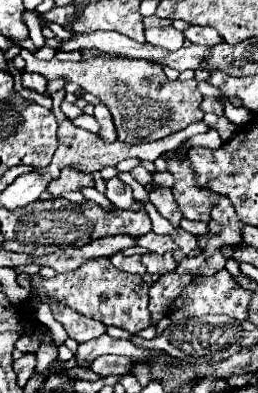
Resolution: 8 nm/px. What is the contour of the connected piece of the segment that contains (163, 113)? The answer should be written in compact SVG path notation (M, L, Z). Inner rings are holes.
M22 49L20 55L26 61L30 73L40 73L44 77L66 77L66 81L78 83L86 93L92 93L110 109L118 141L124 143L150 143L166 135L172 135L190 123L202 121L204 113L200 111L202 95L196 89L196 79L192 81L170 81L164 75L162 65L144 61L144 59L122 59L122 57L92 57L82 61L38 61L28 49Z

